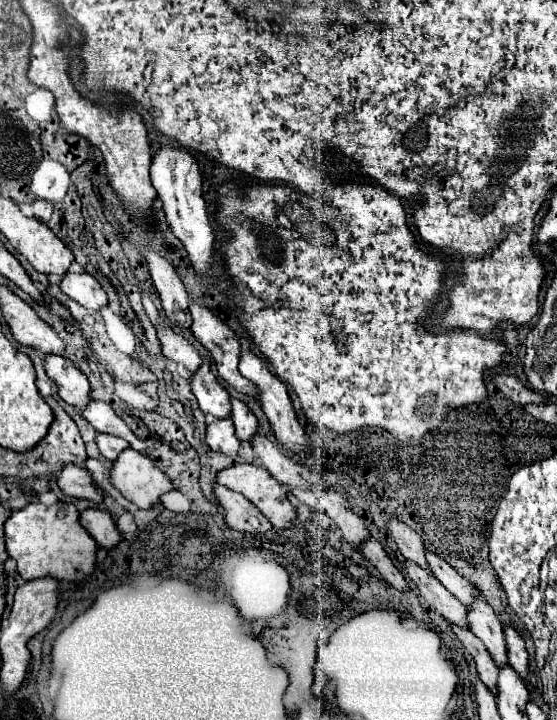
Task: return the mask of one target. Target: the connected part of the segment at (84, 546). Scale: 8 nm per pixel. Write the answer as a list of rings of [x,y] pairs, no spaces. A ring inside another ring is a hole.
[[[29,502],[25,508],[13,512],[5,522],[5,544],[7,554],[17,562],[17,572],[23,580],[53,576],[79,584],[95,568],[97,544],[79,524],[79,512],[69,502],[57,502],[53,506]]]

